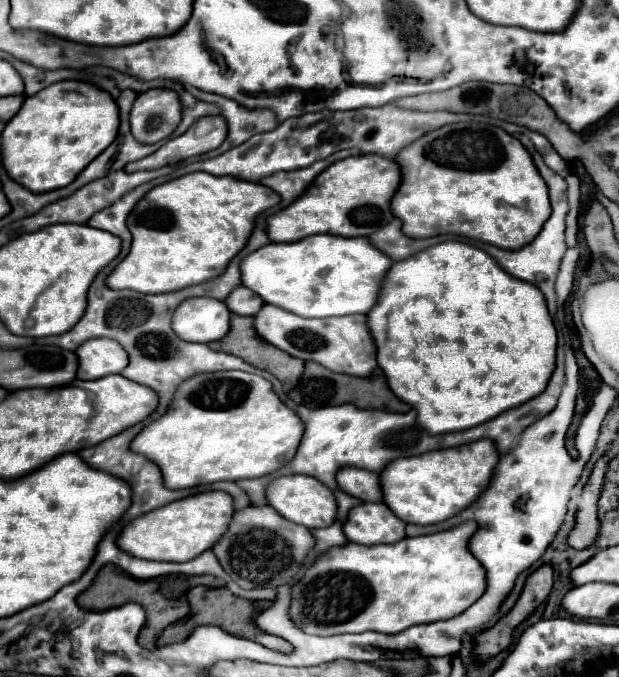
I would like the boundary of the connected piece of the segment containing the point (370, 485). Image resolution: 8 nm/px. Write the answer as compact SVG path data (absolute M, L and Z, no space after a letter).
M344 467L336 475L338 487L346 491L352 497L358 497L360 501L370 501L370 503L382 503L382 485L380 477L372 471L366 469L356 469L356 467Z

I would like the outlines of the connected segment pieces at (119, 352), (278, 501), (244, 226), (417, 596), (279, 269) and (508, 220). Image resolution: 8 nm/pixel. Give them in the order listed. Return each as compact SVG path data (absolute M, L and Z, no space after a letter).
M90 339L76 349L78 379L100 379L126 367L126 351L114 339Z
M308 475L278 477L268 485L266 497L268 497L268 505L274 507L282 517L286 517L288 521L294 521L298 525L304 525L308 529L330 527L336 521L338 505L334 501L334 493L314 477L308 477Z
M198 171L162 183L148 191L128 215L132 249L108 275L106 285L156 295L214 279L246 247L254 231L254 219L278 203L278 193L266 189L266 185L230 175L216 177Z
M466 521L454 529L406 537L394 545L356 545L348 543L344 547L332 547L316 559L316 563L306 571L302 581L292 587L292 607L290 617L302 631L312 635L338 635L338 633L400 633L412 625L434 623L448 617L456 617L466 611L478 597L486 591L486 571L482 563L472 557L468 543L478 531L478 523Z
M310 235L296 243L270 243L242 259L242 285L258 293L266 303L298 313L300 317L338 317L370 313L378 303L382 281L394 261L378 253L368 237L338 237L338 235Z
M448 125L426 133L412 145L404 147L396 161L402 165L404 179L402 187L392 197L392 213L402 221L402 231L408 237L434 237L450 233L514 251L534 241L550 217L546 181L542 181L542 175L538 173L526 147L500 127L488 125L480 129Z

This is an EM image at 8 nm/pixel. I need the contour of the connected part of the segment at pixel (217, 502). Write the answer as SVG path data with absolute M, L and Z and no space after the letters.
M206 491L174 501L172 505L154 509L144 517L134 519L122 529L116 543L120 549L140 559L182 563L198 557L198 553L204 553L206 549L212 549L214 541L218 541L218 537L226 533L232 515L234 515L234 499L228 493Z

